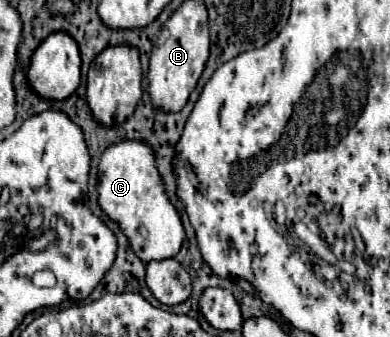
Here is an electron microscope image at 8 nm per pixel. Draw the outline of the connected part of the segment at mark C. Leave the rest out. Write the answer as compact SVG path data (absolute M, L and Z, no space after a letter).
M125 139L105 149L99 163L99 205L121 225L133 251L143 263L169 259L179 253L185 241L185 229L179 223L181 217L177 209L165 193L165 185L161 183L161 175L155 167L155 151L143 139Z

